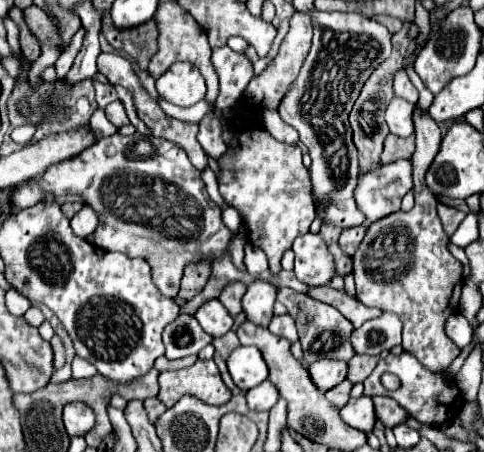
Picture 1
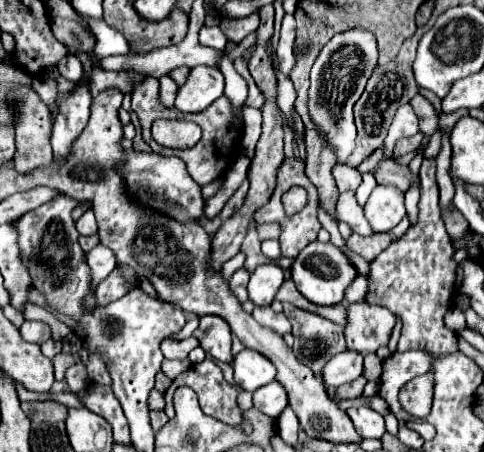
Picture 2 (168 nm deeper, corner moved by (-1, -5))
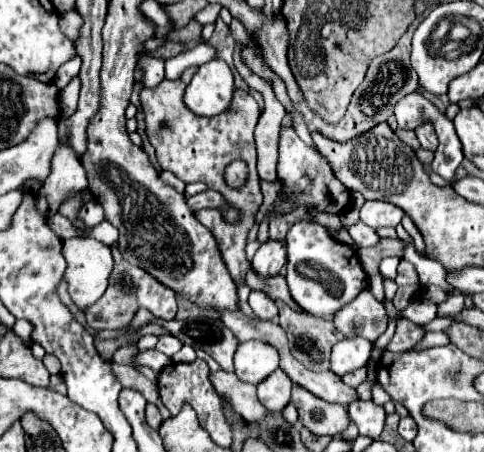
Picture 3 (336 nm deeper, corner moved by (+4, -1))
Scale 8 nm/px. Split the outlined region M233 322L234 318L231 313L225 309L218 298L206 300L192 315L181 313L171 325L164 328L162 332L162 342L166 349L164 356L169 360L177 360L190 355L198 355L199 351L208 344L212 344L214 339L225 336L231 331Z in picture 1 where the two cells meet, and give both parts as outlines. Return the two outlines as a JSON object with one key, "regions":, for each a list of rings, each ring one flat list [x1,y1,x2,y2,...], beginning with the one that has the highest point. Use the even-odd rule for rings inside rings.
{"regions":[[[218,298,206,300,193,315,202,326,204,333,214,339,225,336,231,331,234,322,231,313,225,309]],[[180,314,171,325,162,332,162,342,166,349,164,356,169,360,177,360,190,355,198,355,199,351,214,338,208,337,194,315]]]}

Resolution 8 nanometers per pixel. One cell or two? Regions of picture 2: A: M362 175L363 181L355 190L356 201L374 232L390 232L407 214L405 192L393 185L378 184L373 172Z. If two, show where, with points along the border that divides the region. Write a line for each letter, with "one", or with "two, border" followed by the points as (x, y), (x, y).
A: two, border (378, 184), (369, 193), (363, 207)

